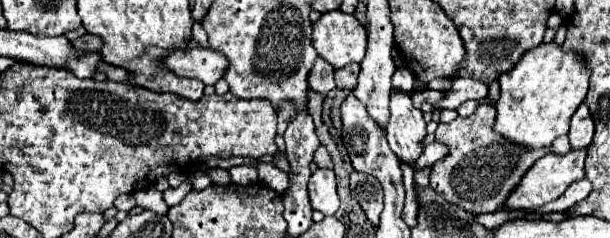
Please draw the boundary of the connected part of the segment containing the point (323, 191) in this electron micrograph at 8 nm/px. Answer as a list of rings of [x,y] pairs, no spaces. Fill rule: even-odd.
[[[318,169],[312,173],[308,181],[308,195],[314,211],[324,215],[334,215],[338,211],[338,193],[336,193],[336,177],[330,169]]]

